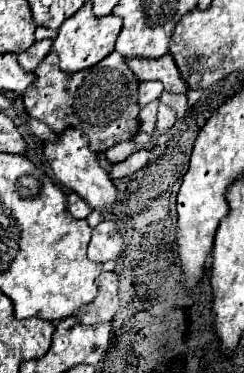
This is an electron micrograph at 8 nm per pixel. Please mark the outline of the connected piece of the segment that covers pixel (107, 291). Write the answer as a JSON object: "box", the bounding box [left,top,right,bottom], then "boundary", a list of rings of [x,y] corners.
{"box":[78,272,118,324],"boundary":[[[102,272],[96,278],[96,284],[98,296],[78,312],[78,318],[84,324],[110,322],[118,310],[118,276],[114,272]]]}

